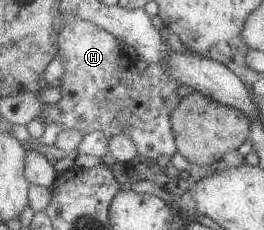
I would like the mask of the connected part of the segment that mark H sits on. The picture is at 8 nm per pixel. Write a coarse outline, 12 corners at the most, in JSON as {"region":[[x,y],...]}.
{"region":[[64,18],[60,100],[40,121],[179,153],[178,77]]}

